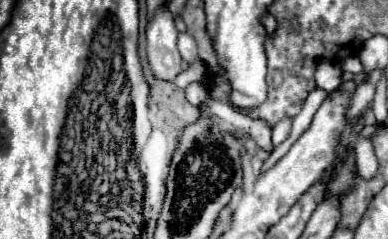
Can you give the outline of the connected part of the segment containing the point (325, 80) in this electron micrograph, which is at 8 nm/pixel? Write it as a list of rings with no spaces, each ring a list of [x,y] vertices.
[[[319,58],[317,60],[317,70],[315,70],[315,80],[317,80],[317,86],[331,92],[335,88],[341,86],[341,74],[342,68],[335,62],[327,62],[325,58]]]

